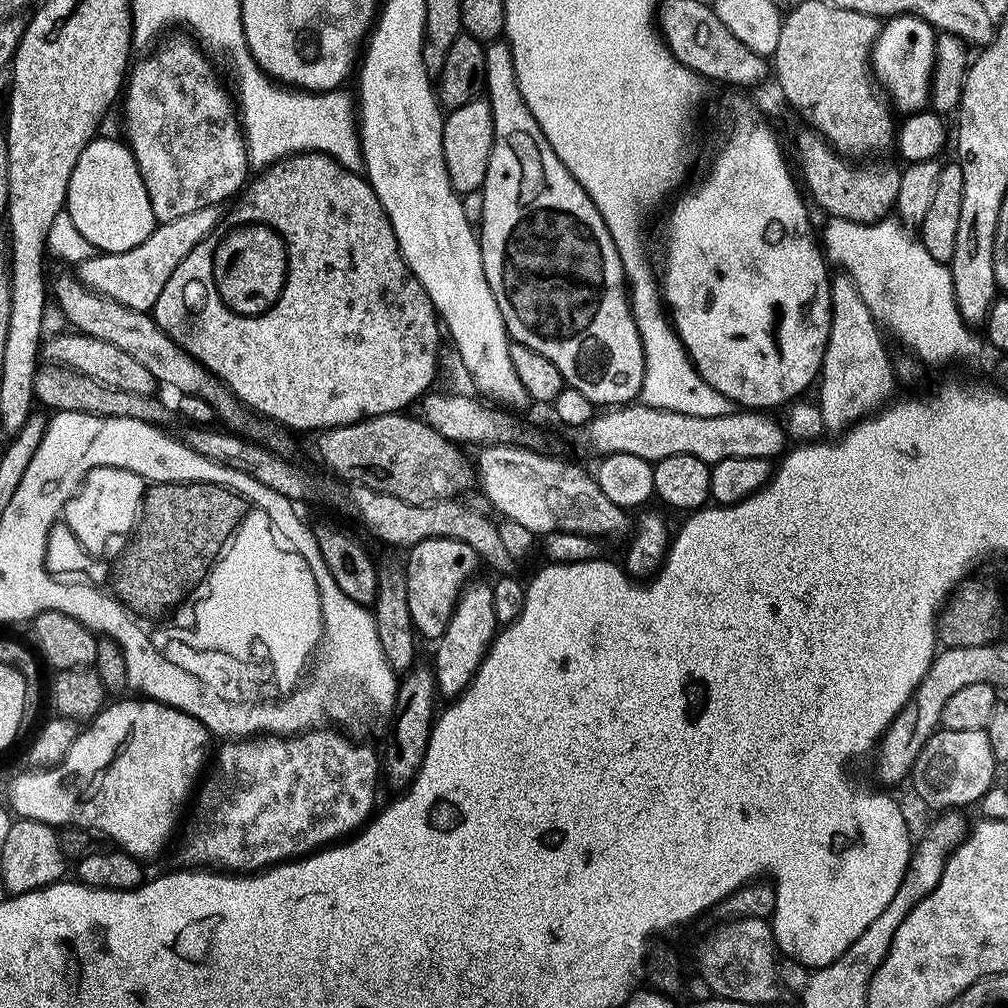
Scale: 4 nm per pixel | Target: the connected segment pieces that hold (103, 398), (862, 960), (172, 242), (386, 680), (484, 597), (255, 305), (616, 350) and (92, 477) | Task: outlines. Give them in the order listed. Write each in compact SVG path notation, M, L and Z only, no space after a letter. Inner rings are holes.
M45 363L37 367L32 378L32 395L46 407L56 412L88 412L92 416L129 416L135 421L145 421L156 427L171 428L179 415L170 405L158 399L157 395L130 394L120 392L117 388L108 388L94 378L86 378L86 374L78 374L72 368L64 368L60 364Z
M945 811L928 830L924 838L915 845L909 860L908 869L903 882L890 900L890 906L876 918L870 926L853 942L851 947L834 963L826 967L828 980L828 1004L860 1004L860 999L867 995L870 975L880 967L881 962L888 956L893 939L901 922L907 918L916 903L932 892L934 886L941 880L942 870L953 847L964 838L968 822L965 822L961 811Z
M219 207L194 210L194 214L182 214L182 218L157 223L156 229L138 246L125 252L105 252L92 256L78 266L78 279L85 288L90 288L100 296L108 296L114 302L130 310L151 313L166 278L174 274L178 262L198 246L198 242L209 239L220 220Z
M321 549L317 550L316 556L308 556L306 559L310 562L311 574L319 590L322 643L313 652L308 667L292 690L281 700L276 700L276 708L280 708L280 712L308 712L309 730L320 724L321 710L334 722L362 728L369 720L369 714L388 716L395 711L400 680L386 662L373 611L342 593L326 569Z
M476 578L471 581L456 599L456 609L452 612L446 630L435 641L436 664L436 690L441 697L455 698L468 687L468 683L475 676L485 654L492 646L498 635L498 625L494 614L494 594L489 581Z
M259 222L236 226L232 236L236 239L236 260L240 264L230 265L225 272L220 266L213 267L216 289L222 302L226 302L226 306L242 318L263 319L269 311L274 310L286 288L288 266L282 262L281 256L285 251L284 240L275 228ZM276 252L280 252L280 256Z
M492 42L485 47L484 53L486 54L486 99L492 107L492 117L494 118L494 142L490 150L490 162L486 166L486 178L482 189L484 201L480 204L480 224L478 220L478 239L486 282L490 282L490 290L498 302L498 310L502 314L506 330L515 343L530 346L530 350L538 350L538 354L542 354L542 358L550 358L550 362L554 362L554 366L558 366L565 385L574 390L582 390L582 394L586 394L586 398L590 398L592 405L627 406L640 395L640 387L644 377L644 343L638 334L636 319L632 316L632 305L629 293L626 291L622 258L618 254L614 238L610 234L602 214L598 214L598 206L594 206L590 194L586 194L586 190L582 190L582 186L574 178L574 174L570 174L566 170L566 166L560 161L558 154L554 154L546 134L542 134L542 126L538 126L534 114L530 114L530 106L526 106L526 98L522 98L522 90L516 81L512 48L506 42Z
M95 468L68 500L62 513L63 523L82 542L92 556L99 556L113 541L127 537L144 507L146 481L125 468Z

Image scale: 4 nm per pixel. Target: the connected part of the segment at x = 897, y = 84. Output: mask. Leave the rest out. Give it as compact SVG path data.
M905 14L883 21L872 47L872 75L886 93L891 107L900 114L919 112L929 103L932 90L932 67L936 64L936 37L931 24L921 16Z

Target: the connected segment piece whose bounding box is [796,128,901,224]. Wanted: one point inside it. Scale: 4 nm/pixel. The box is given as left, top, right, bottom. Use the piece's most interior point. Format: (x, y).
(864, 192)

